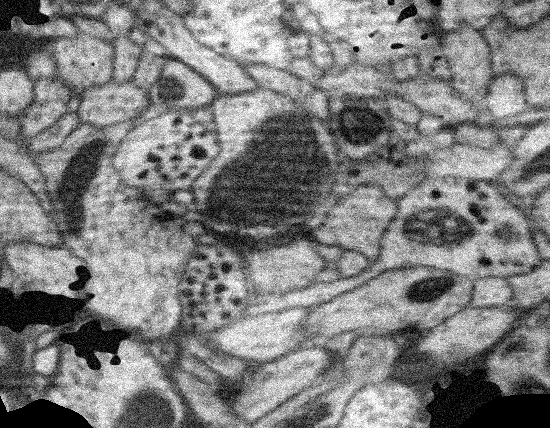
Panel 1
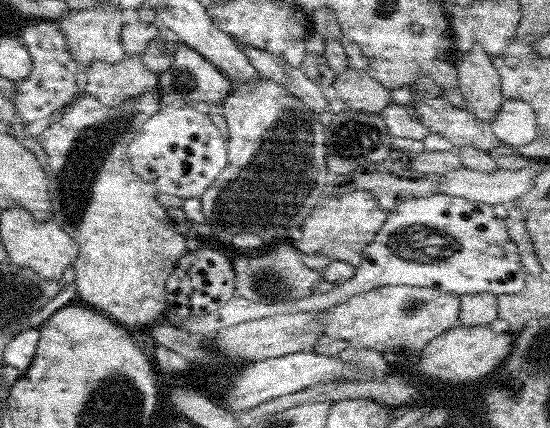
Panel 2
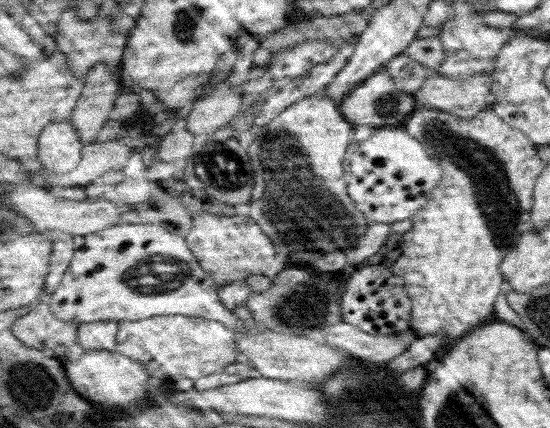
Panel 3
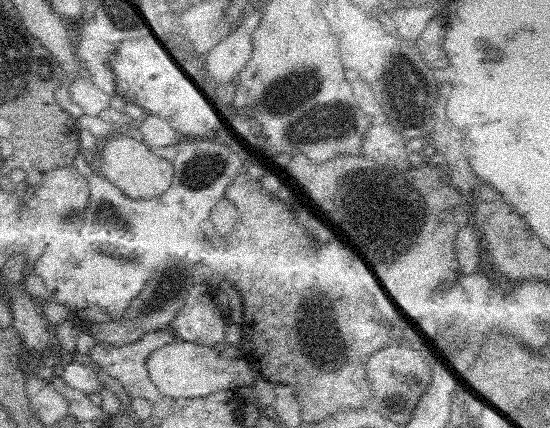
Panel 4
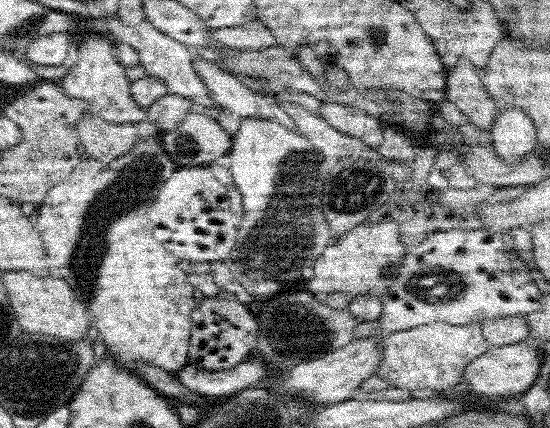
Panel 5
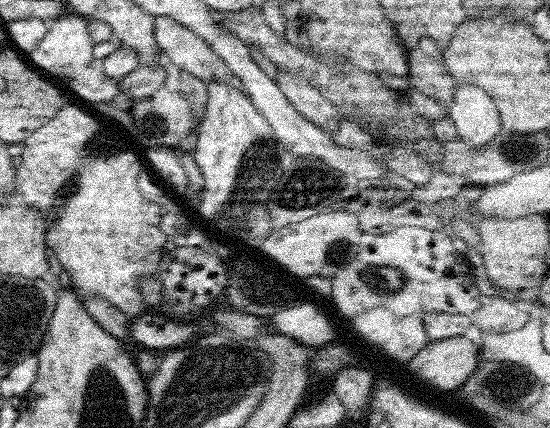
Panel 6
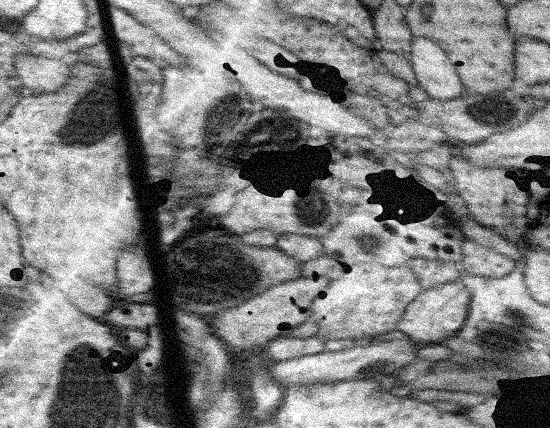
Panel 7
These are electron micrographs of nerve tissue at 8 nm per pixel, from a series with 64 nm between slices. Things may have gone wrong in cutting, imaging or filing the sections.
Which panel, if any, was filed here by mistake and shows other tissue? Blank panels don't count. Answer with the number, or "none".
4

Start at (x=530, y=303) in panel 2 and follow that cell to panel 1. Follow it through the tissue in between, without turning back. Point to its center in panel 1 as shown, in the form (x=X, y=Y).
(x=532, y=288)

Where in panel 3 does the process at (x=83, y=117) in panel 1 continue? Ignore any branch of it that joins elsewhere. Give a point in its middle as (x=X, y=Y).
(x=463, y=98)

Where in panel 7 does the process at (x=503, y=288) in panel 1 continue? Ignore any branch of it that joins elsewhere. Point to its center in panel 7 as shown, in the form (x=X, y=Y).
(x=431, y=273)

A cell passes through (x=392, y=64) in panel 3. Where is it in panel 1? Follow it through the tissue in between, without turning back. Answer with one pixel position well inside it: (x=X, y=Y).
(x=148, y=72)

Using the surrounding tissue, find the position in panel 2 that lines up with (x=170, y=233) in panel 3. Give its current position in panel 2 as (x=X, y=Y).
(x=405, y=204)

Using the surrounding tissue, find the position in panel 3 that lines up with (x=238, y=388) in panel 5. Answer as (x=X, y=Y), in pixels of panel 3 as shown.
(x=365, y=353)

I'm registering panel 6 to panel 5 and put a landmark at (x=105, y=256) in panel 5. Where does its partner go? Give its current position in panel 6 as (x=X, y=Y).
(x=83, y=198)

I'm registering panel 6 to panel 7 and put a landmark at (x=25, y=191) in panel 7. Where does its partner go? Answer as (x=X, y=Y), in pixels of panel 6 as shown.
(x=60, y=184)

